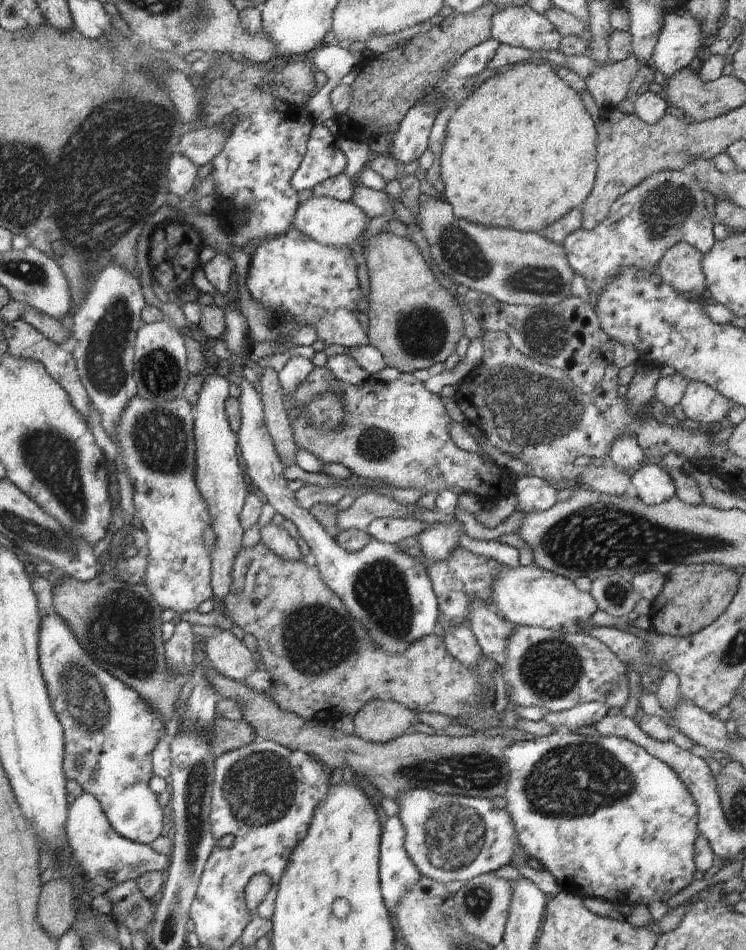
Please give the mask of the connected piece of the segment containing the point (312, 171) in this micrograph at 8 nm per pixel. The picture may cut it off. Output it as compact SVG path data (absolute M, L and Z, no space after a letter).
M314 124L301 166L292 175L290 184L296 192L306 188L310 190L316 184L344 172L346 165L347 158L328 127Z

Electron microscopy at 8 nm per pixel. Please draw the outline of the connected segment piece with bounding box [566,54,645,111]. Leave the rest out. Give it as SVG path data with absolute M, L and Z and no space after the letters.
M585 54L566 56L566 60L568 69L574 70L584 80L600 111L616 110L618 104L626 100L632 80L638 74L638 68L645 63L634 55L617 63L606 62L602 66Z

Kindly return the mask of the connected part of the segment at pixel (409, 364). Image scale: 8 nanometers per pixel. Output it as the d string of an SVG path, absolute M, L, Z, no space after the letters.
M390 232L380 233L363 242L362 252L366 258L364 277L369 295L368 345L374 346L382 354L386 366L396 368L400 373L412 373L414 370L428 370L430 366L444 362L452 352L456 352L458 340L464 336L462 308L454 296L453 288L443 288L430 265L426 263L418 247L410 240L398 238Z

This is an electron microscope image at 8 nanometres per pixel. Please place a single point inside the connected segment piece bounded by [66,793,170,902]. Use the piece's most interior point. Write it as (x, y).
(107, 859)

